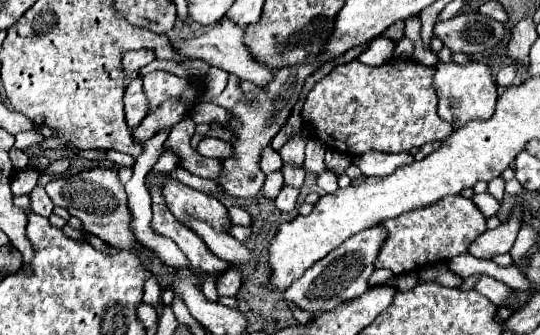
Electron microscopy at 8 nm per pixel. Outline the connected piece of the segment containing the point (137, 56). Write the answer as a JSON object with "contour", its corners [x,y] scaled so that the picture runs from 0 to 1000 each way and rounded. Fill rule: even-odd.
{"contour":[[[261,146],[261,152],[239,152],[239,158],[231,158],[228,176],[224,176],[228,218],[231,218],[231,224],[254,218],[261,200],[276,194],[283,176],[287,176],[283,152],[269,152],[269,146]]]}

